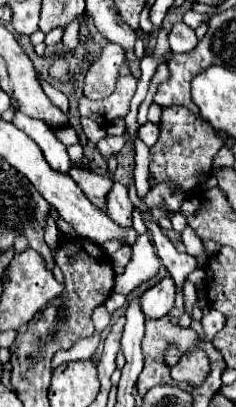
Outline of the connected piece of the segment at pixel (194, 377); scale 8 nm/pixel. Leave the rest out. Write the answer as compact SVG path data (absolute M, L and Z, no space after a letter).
M199 346L193 348L191 352L183 354L181 362L175 368L171 368L171 378L175 382L187 380L193 386L203 384L207 374L209 374L209 360L207 360L205 352Z

